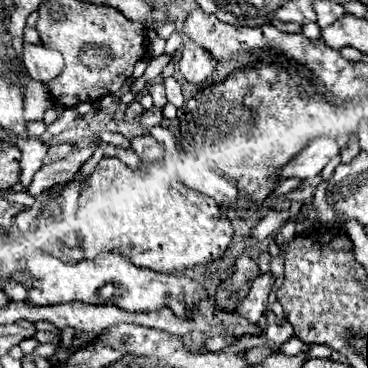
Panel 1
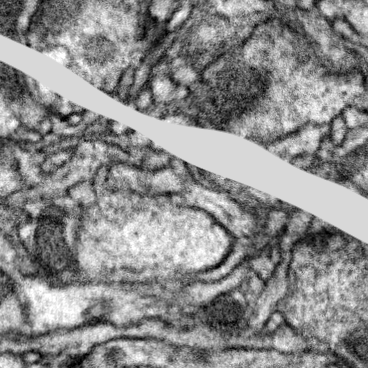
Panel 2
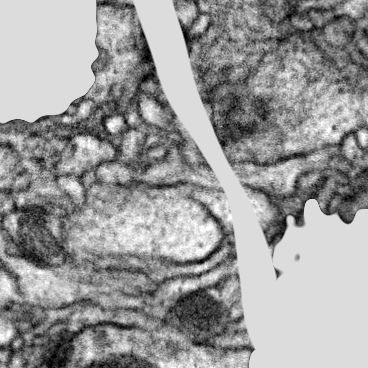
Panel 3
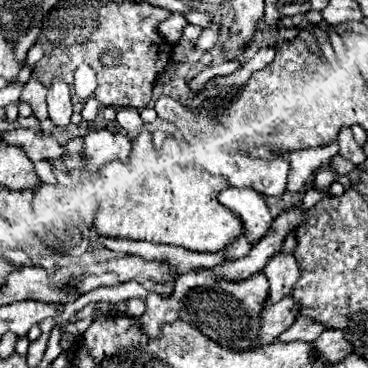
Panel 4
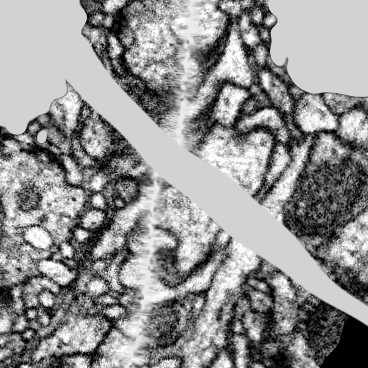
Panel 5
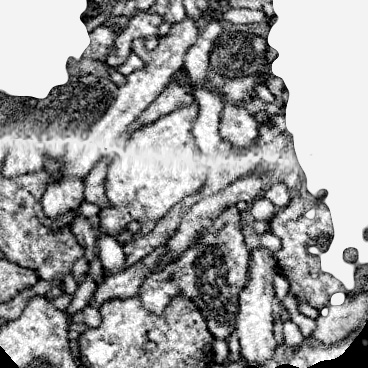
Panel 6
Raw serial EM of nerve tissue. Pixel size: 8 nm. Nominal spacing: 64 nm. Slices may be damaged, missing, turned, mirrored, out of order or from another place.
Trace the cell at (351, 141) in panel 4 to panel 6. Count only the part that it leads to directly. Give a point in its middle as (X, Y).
(88, 316)

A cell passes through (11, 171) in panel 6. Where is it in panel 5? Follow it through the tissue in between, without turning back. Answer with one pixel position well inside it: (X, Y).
(355, 127)

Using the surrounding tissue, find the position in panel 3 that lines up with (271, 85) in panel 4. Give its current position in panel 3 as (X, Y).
(284, 78)

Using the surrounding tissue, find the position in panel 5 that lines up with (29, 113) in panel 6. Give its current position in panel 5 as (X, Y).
(356, 177)

